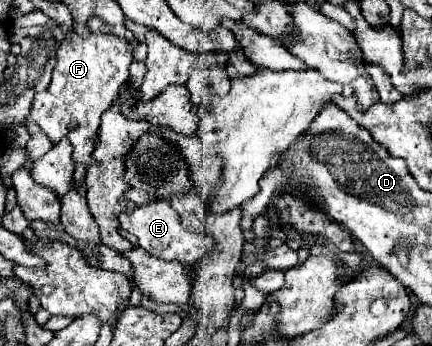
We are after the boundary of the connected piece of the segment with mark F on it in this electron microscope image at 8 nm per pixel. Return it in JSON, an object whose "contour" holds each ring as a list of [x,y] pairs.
{"contour":[[[91,19],[91,37],[81,39],[77,33],[71,33],[69,39],[65,39],[65,47],[59,47],[55,55],[57,63],[51,83],[47,91],[37,93],[37,101],[33,101],[31,107],[31,119],[35,119],[49,141],[55,145],[67,137],[75,147],[73,161],[83,165],[91,163],[91,153],[95,149],[93,139],[101,123],[101,113],[117,99],[119,87],[129,79],[129,65],[133,63],[131,43],[121,37],[101,33],[99,29],[103,25],[105,23],[101,19]]]}

